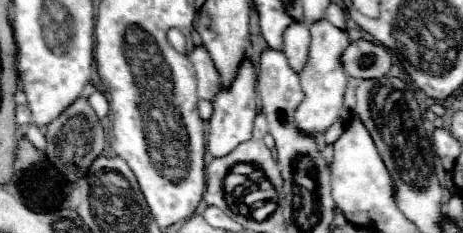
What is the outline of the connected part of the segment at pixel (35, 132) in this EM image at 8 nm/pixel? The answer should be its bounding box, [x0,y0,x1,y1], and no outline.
[25,125,45,149]

